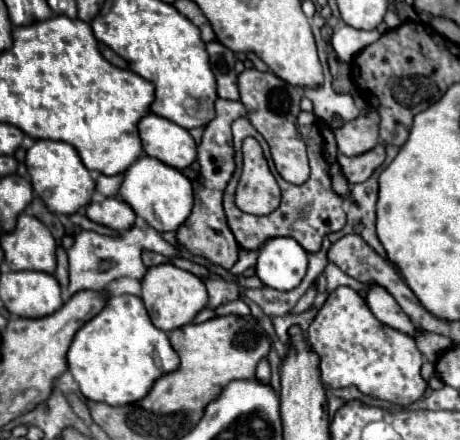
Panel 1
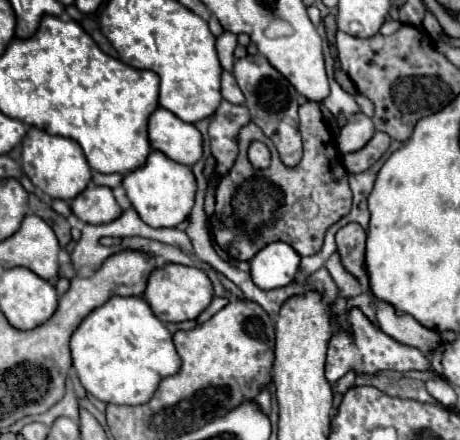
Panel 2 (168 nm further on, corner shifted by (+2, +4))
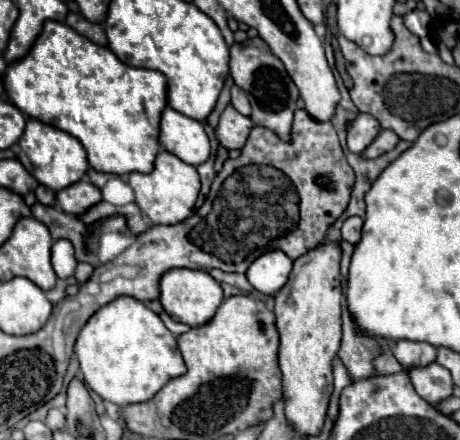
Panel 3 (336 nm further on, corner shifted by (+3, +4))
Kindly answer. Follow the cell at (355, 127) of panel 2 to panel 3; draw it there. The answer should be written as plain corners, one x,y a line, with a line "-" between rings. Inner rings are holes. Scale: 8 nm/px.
358,114
358,118
352,122
350,130
348,130
348,148
350,152
362,154
368,144
372,144
372,140
380,134
380,124
372,114

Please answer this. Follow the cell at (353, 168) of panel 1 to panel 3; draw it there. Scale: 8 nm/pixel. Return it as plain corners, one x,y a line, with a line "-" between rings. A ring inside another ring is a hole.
382,130
382,132
376,136
376,140
362,152
362,156
364,156
364,158
376,158
376,156
380,156
380,154
384,154
384,152
390,152
398,142
400,142
400,138
398,138
396,132
392,132
392,130

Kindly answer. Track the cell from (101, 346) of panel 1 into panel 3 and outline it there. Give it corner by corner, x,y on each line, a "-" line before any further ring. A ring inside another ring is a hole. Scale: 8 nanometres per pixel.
128,296
102,306
86,322
78,334
74,352
78,356
86,387
118,406
146,402
168,380
186,372
174,334
164,326
156,312
146,308
140,300

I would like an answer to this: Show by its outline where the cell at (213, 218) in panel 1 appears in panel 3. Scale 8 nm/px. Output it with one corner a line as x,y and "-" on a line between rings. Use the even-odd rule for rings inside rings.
228,104
226,110
220,114
220,122
216,128
220,146
224,146
228,150
240,150
248,138
250,128
252,128
250,118
242,116
240,112
236,112
236,108
232,108

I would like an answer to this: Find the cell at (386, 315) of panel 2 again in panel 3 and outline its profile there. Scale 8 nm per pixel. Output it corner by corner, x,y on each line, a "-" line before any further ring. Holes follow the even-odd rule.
400,340
396,344
392,344
392,354
396,356
396,360
400,362
400,366
404,370
410,368
424,368
428,364
432,364
436,360
436,348
426,344
426,342
408,342
408,340

